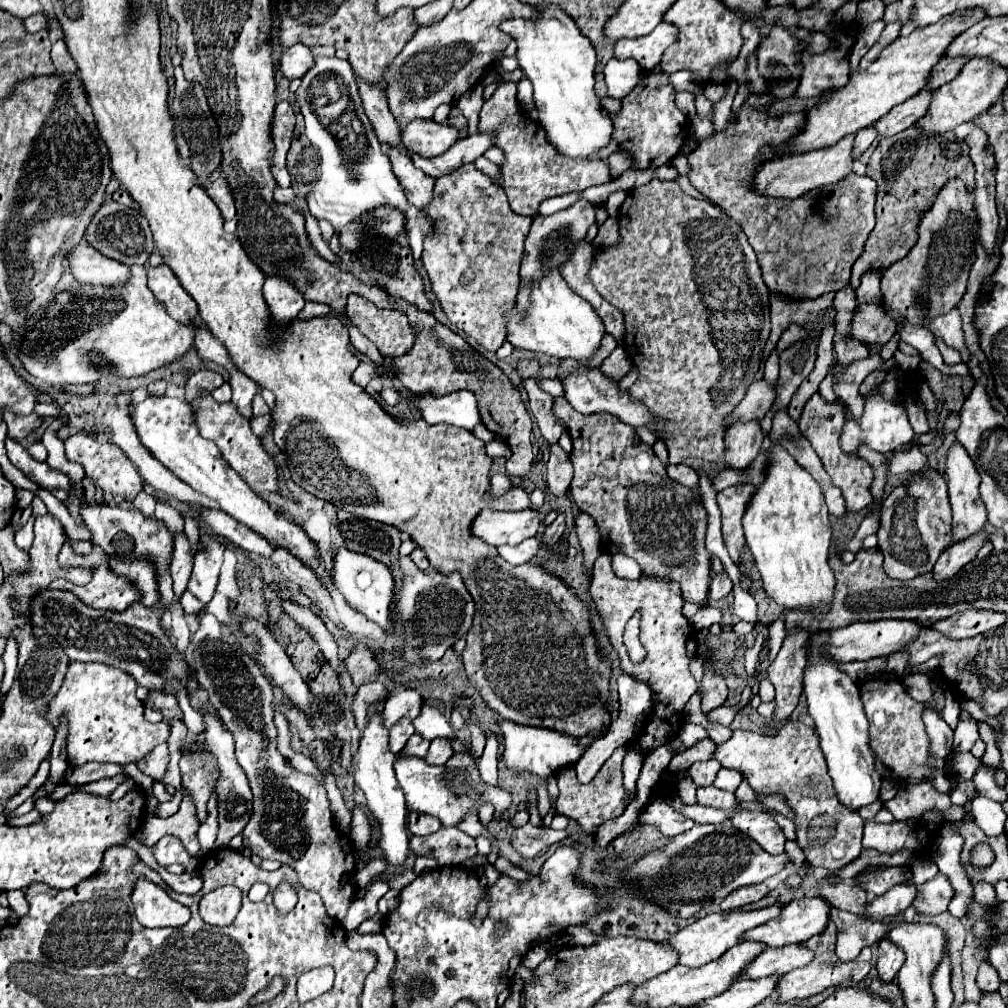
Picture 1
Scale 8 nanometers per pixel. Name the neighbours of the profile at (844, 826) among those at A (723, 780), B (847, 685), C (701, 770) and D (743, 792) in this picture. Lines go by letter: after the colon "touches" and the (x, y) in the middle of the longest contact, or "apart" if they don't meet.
A: touches (736, 770)
B: touches (829, 775)
C: touches (718, 761)
D: touches (751, 786)

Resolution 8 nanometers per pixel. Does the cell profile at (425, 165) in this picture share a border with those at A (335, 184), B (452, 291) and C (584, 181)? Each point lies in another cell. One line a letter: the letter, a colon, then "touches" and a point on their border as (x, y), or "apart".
A: apart
B: touches (454, 169)
C: touches (488, 136)

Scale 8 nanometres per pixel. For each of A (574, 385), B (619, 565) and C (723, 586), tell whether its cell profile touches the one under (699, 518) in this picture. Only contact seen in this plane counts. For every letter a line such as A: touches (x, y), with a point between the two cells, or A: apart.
A: touches (598, 412)
B: touches (632, 558)
C: touches (710, 584)

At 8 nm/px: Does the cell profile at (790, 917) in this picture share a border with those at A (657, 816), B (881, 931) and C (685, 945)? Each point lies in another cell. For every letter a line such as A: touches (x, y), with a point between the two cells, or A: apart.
A: apart
B: touches (829, 914)
C: touches (759, 924)

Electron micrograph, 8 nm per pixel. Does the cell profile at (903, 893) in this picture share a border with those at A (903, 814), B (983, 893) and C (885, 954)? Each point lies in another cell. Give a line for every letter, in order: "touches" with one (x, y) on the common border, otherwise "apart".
A: apart
B: apart
C: apart

